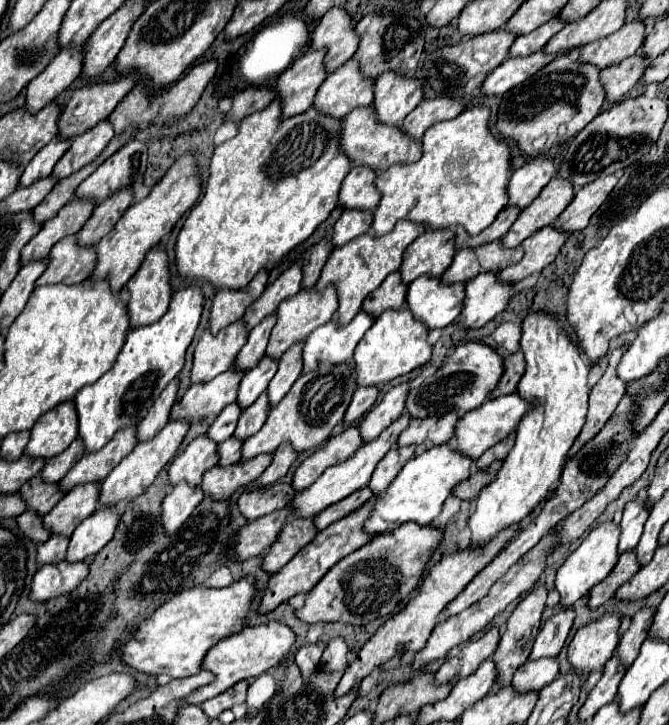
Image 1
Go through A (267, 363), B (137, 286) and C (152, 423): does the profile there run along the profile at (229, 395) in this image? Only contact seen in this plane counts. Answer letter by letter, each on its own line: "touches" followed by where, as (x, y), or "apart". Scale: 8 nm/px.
A: touches (239, 385)
B: apart
C: touches (171, 410)

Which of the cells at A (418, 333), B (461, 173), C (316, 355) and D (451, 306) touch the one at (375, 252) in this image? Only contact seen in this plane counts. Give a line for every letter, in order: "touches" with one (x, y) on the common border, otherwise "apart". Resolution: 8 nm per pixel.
A: apart
B: touches (397, 222)
C: touches (348, 322)
D: apart

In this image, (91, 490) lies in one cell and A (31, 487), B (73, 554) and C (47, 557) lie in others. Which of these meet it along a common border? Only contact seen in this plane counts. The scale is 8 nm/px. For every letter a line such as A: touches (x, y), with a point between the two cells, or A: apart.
A: touches (55, 505)
B: touches (82, 521)
C: touches (60, 534)

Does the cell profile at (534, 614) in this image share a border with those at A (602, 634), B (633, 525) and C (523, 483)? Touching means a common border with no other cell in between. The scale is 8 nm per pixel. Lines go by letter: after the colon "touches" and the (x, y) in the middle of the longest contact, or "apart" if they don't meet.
A: apart
B: apart
C: apart

